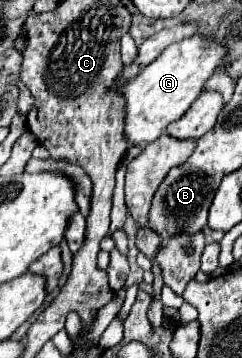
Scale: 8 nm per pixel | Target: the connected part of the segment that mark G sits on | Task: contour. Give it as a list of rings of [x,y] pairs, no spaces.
[[[198,34],[172,44],[166,48],[152,64],[148,64],[134,80],[126,82],[120,88],[120,94],[126,102],[124,106],[124,138],[128,144],[150,144],[158,140],[166,126],[178,120],[198,98],[204,82],[212,76],[218,62],[224,58],[226,48],[214,40],[198,38]]]

